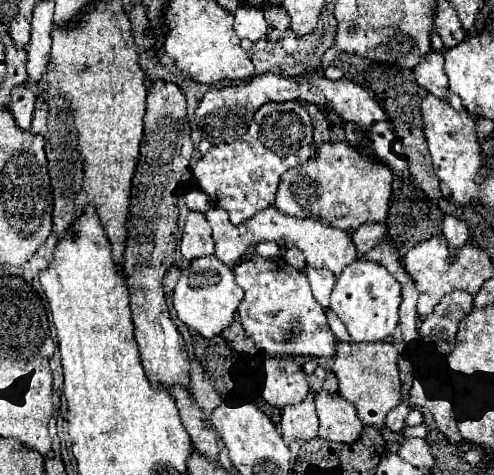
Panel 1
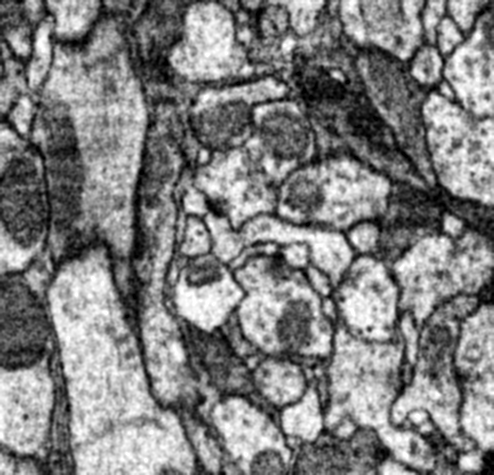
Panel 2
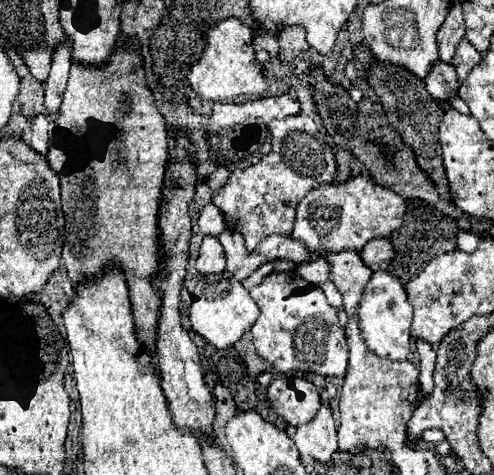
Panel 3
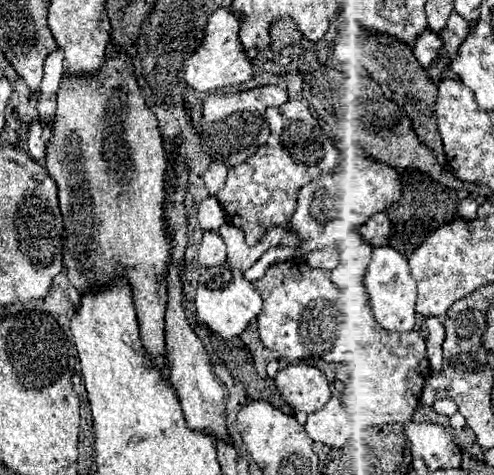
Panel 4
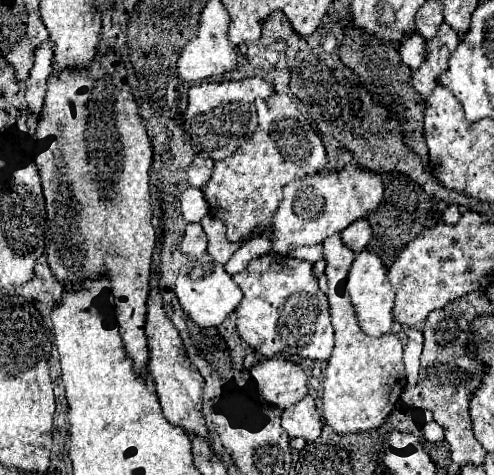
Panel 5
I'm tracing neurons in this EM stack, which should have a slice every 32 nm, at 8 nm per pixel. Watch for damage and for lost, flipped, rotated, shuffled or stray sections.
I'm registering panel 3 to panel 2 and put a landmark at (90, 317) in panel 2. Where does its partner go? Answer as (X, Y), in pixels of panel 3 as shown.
(105, 332)

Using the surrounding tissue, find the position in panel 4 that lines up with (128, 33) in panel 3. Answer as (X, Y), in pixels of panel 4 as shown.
(118, 30)

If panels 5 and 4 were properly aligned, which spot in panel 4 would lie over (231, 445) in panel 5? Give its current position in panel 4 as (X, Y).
(257, 453)

